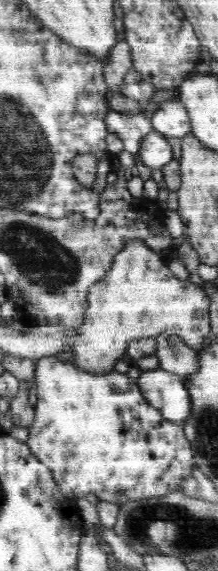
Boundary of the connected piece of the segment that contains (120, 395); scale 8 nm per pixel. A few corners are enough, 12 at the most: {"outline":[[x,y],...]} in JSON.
{"outline":[[36,359],[31,453],[66,497],[179,491],[182,423],[136,381]]}

